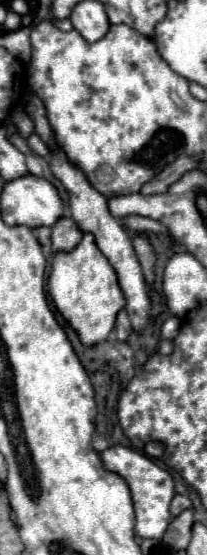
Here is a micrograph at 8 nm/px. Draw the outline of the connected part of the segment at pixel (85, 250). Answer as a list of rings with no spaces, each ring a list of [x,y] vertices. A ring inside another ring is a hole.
[[[86,233],[82,241],[70,253],[56,253],[52,261],[52,271],[48,277],[48,293],[64,317],[64,321],[76,331],[82,345],[92,347],[108,339],[114,329],[116,313],[124,309],[126,301],[118,287],[116,273],[108,259],[100,253],[94,243],[94,237]]]

